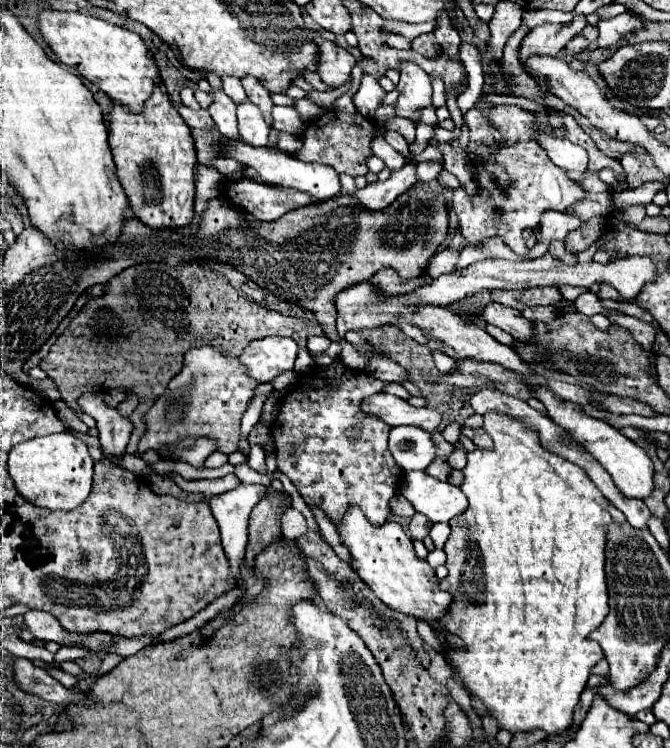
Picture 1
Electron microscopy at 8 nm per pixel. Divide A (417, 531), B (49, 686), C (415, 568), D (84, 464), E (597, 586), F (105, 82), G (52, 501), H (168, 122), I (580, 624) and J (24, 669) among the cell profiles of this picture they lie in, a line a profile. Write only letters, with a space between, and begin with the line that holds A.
A
B J
C
D G
E I
F
H

